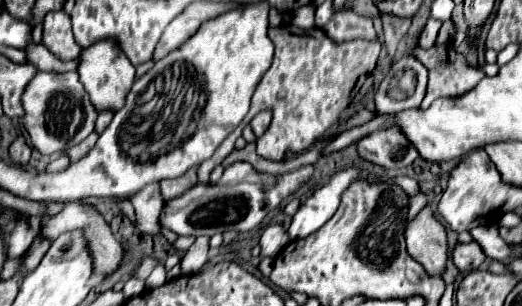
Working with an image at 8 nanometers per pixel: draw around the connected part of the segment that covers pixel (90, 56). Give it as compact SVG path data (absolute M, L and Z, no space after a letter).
M102 39L96 41L90 49L82 49L78 63L78 75L80 81L90 95L90 101L94 101L94 107L98 111L102 109L114 109L118 111L124 105L126 93L130 91L134 83L134 65L124 57L124 53L118 49L118 43L114 39Z

